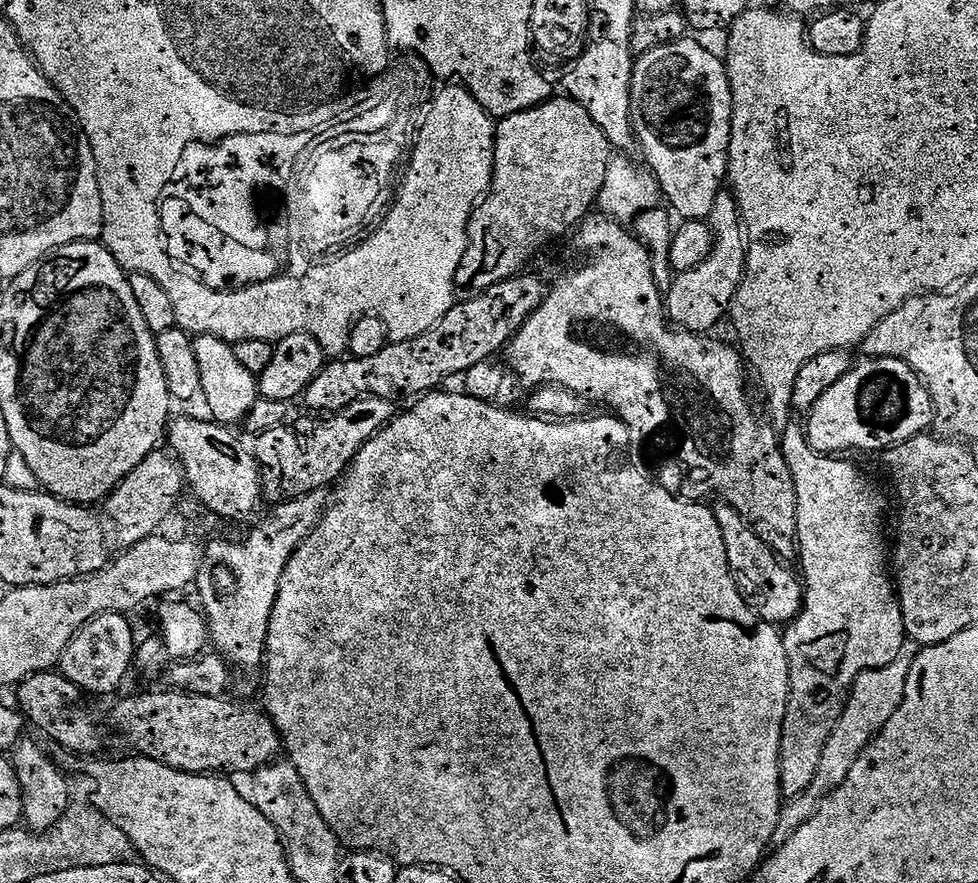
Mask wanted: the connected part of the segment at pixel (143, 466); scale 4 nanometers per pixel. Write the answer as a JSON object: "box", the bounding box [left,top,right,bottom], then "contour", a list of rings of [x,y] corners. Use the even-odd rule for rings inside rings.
{"box":[107,450,184,547],"contour":[[[155,450],[145,456],[135,465],[135,471],[121,480],[107,497],[108,518],[122,539],[123,547],[132,547],[153,535],[164,517],[171,516],[175,511],[178,496],[184,490],[184,477],[177,463],[165,454],[162,450]]]}

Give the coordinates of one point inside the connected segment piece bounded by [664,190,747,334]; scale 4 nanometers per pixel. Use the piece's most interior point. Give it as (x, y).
(697, 300)

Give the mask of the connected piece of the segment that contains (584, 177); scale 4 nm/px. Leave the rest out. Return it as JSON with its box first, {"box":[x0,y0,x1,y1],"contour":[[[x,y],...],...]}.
{"box":[495,98,614,229],"contour":[[[549,98],[534,108],[503,117],[496,124],[495,163],[508,166],[514,160],[552,160],[548,172],[556,180],[556,208],[560,208],[560,220],[556,224],[568,224],[575,229],[581,223],[576,216],[584,220],[580,208],[584,204],[592,208],[597,203],[614,149],[577,100],[556,99]]]}

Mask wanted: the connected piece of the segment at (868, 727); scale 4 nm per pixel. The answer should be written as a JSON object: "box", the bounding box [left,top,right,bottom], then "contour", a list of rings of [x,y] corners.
{"box":[781,661,908,822],"contour":[[[896,661],[884,668],[868,668],[855,677],[849,685],[849,690],[843,701],[841,710],[833,721],[833,727],[827,742],[823,744],[822,756],[819,758],[818,768],[811,780],[810,787],[796,799],[781,809],[783,821],[794,820],[801,822],[811,818],[825,795],[842,784],[848,776],[849,767],[857,756],[863,752],[875,732],[883,727],[885,721],[892,716],[893,710],[900,704],[904,696],[905,678],[908,676],[908,667],[903,661]]]}

